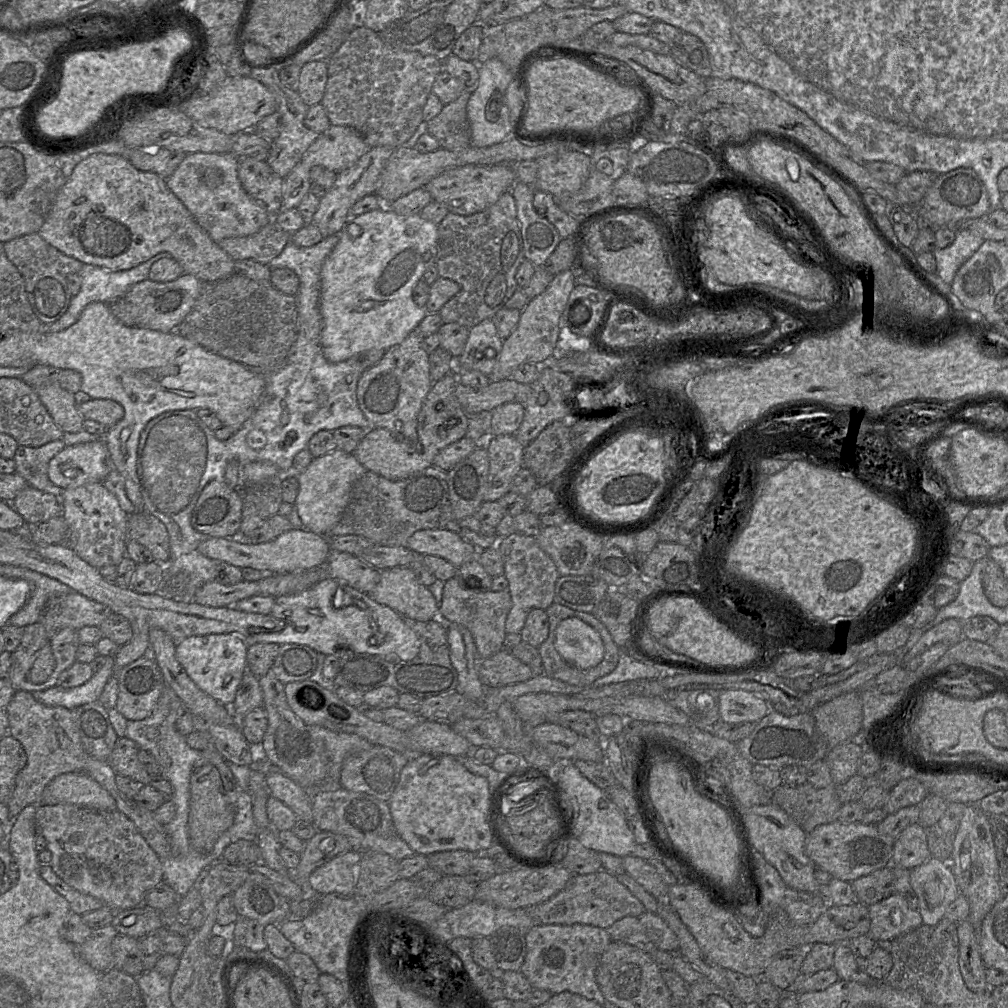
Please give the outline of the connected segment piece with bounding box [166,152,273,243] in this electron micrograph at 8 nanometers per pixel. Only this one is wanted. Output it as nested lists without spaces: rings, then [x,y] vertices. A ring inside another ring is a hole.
[[[195,152],[185,156],[175,171],[166,179],[168,188],[189,210],[197,223],[203,227],[211,239],[218,243],[228,237],[249,236],[258,232],[273,220],[262,201],[251,197],[242,187],[238,177],[239,158],[229,153]]]

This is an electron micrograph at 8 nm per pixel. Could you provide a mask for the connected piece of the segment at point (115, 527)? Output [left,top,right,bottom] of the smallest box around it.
[60,482,129,568]

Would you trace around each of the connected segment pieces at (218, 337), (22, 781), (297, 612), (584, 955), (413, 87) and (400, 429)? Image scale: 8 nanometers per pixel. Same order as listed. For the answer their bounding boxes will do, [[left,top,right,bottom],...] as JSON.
[[176,274,298,373],[5,691,88,823],[243,578,419,663],[520,924,611,1005],[321,27,443,147],[356,330,433,438]]

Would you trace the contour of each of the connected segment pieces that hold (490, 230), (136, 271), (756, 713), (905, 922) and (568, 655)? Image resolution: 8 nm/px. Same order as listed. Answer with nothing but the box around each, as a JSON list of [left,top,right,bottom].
[[436,191,525,328],[44,252,171,332],[719,690,770,723],[867,892,923,941],[554,617,604,669]]

